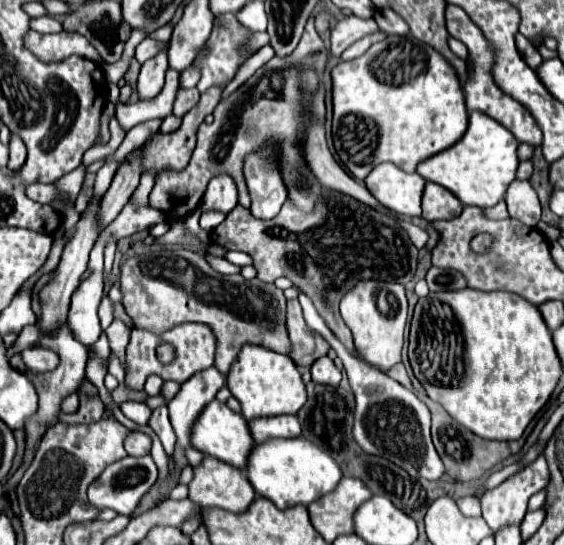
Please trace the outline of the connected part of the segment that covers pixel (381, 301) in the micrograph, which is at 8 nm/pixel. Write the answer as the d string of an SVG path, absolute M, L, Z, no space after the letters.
M358 281L340 301L340 313L344 323L350 327L354 337L356 353L370 363L374 369L386 373L402 361L404 347L404 327L408 317L408 301L404 287L400 283L386 281Z

